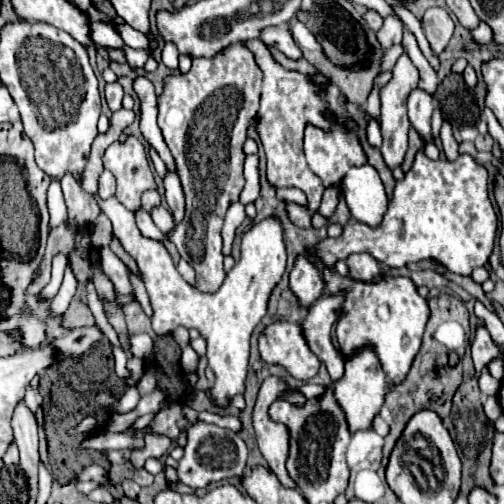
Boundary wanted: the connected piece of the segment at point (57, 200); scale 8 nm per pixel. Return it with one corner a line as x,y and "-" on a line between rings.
52,180
48,188
48,212
50,212
50,224
48,224
50,230
66,222
66,204
58,180

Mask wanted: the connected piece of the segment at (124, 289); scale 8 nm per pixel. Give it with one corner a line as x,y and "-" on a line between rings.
100,248
100,262
102,262
102,270
114,282
116,292
132,294
132,286
130,286
130,280
128,280
128,270
126,270
124,262
110,248

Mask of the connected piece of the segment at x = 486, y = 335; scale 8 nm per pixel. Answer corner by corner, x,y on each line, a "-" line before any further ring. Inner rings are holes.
484,324
474,330
474,338
472,338
472,342
470,342
470,350
472,350
472,360
474,360
474,374
476,374
476,378
480,378
482,368
484,368
490,360
498,358
498,354
500,354
500,346
492,340
492,336
490,336
490,332
486,330

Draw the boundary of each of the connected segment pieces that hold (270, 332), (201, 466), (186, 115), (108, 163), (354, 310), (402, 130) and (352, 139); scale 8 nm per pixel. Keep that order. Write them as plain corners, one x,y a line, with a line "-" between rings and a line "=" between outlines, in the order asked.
272,322
258,336
260,358
266,364
282,366
296,380
310,380
320,366
316,354
308,348
300,324
=
196,422
186,430
186,434
188,434
188,440
184,446
184,456
178,462
178,478
182,484
198,490
210,482
242,476
244,466
246,466
248,448
246,448
246,442
240,438
238,432
220,428
216,424
=
238,42
228,46
214,58
194,58
188,74
168,76
164,92
158,98
158,126
162,130
166,146
176,160
176,172
186,196
184,220
178,222
176,228
170,232
170,240
176,244
180,256
196,270
196,288
202,292
216,292
224,282
224,254
220,232
226,208
238,200
244,186
242,144
246,140
250,120
256,116
258,110
260,84
262,72
254,62
252,52
=
128,136
124,144
114,142
102,160
104,166
116,176
116,198
120,198
128,210
140,208
142,192
156,188
148,168
146,148
134,136
=
324,268
324,280
330,294
344,292
344,304
336,324
336,336
342,354
348,356
358,346
370,342
376,346
376,354
388,376
388,382
402,382
420,348
422,332
428,320
428,304
418,294
416,284
408,276
390,274
382,274
378,282
362,282
340,276
334,268
=
402,54
398,58
392,72
394,72
392,80
382,88
382,94
380,94
380,102
382,102
380,124
382,124
382,138
384,138
380,152
390,170
404,162
404,154
406,154
406,146
408,146
408,128
410,128
410,120
406,116
406,98
408,98
410,90
414,90
418,86
418,70
406,54
=
332,124
328,134
320,128
308,126
304,134
304,154
308,166
324,186
338,184
352,166
366,162
356,130
342,130
336,124

